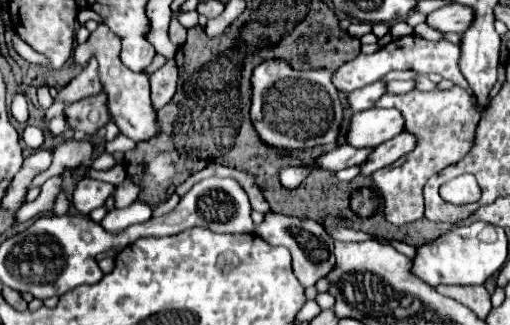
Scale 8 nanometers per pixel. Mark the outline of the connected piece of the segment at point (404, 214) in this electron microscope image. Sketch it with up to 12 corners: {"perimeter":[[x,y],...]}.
{"perimeter":[[466,88],[386,94],[418,146],[374,188],[394,226],[424,216],[422,188],[474,146]]}

